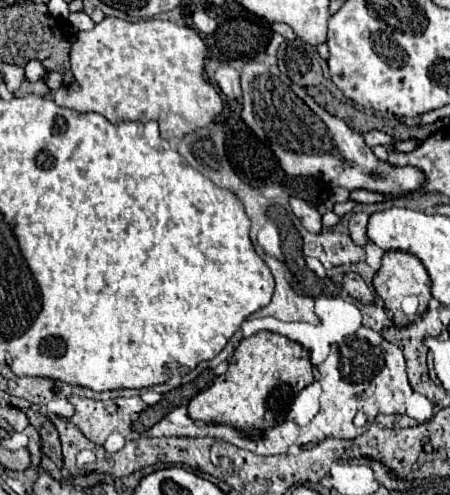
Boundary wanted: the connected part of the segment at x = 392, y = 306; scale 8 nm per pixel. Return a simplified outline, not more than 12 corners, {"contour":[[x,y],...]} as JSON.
{"contour":[[385,251],[373,277],[397,325],[409,325],[401,311],[407,295],[419,311],[431,299],[425,265],[407,251]]}

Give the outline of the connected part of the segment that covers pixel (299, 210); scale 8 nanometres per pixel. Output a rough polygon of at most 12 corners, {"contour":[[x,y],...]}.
{"contour":[[291,197],[293,213],[309,233],[321,231],[321,215],[303,199]]}

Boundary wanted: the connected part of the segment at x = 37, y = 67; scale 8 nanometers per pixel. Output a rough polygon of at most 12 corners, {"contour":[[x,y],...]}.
{"contour":[[39,61],[25,65],[25,77],[39,81],[45,77],[45,67]]}

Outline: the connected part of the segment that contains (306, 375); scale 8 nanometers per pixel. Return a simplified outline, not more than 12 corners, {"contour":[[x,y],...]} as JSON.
{"contour":[[279,333],[239,343],[189,417],[241,431],[281,421],[315,381]]}

